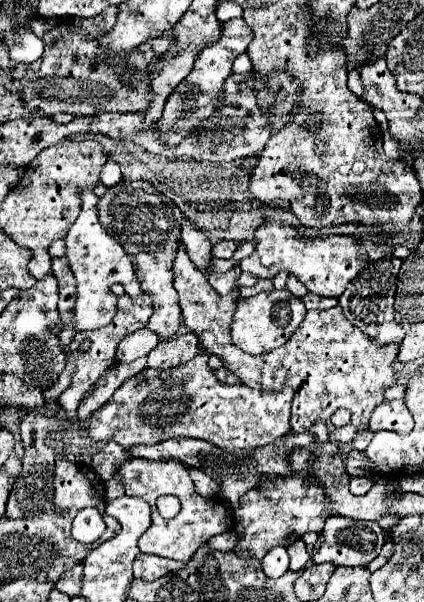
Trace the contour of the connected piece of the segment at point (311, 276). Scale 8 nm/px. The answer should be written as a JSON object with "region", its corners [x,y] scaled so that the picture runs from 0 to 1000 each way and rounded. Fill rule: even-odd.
{"region":[[[625,369],[601,382],[601,415],[568,432],[568,449],[606,462],[644,465],[658,452],[682,452],[724,475],[733,488],[800,495],[818,472],[856,449],[866,432],[861,405],[833,392],[762,392],[733,395],[700,385],[696,375],[672,369]]]}

